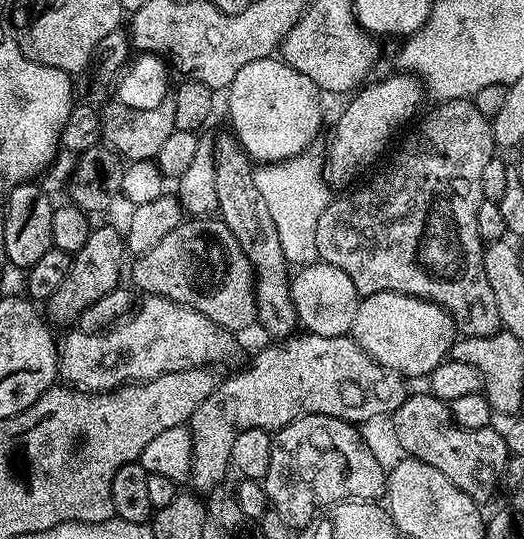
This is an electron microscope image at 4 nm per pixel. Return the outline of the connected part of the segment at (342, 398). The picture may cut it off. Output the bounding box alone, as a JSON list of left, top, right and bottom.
[189,334,405,492]

